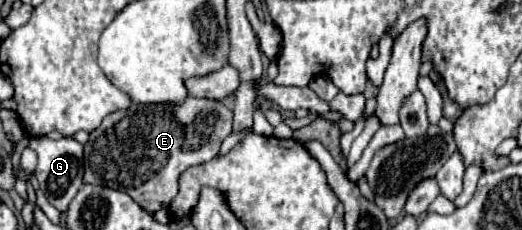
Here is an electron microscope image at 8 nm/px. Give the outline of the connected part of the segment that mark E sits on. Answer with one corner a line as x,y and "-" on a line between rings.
187,97
183,105
131,105
125,111
115,111
103,119
103,123
91,131
85,143
85,175
83,183
103,185
117,191
127,191
127,195
139,203
145,211
155,213
169,207
179,191
179,177
189,167
211,161
223,139
231,133
233,113
221,101
207,101
197,97

